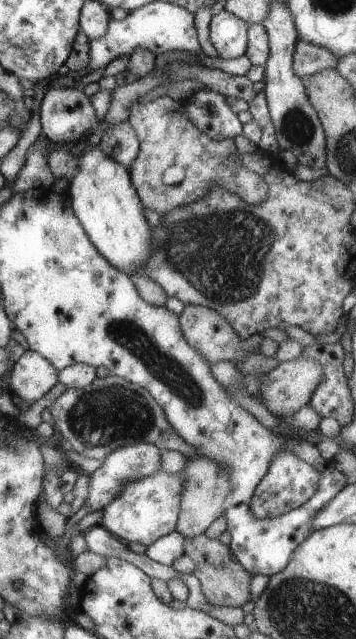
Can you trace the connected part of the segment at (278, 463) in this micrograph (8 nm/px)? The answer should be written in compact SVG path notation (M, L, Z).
M280 450L274 456L267 475L267 497L261 503L251 503L251 513L258 518L276 518L303 505L313 497L320 478L320 471L294 453Z

